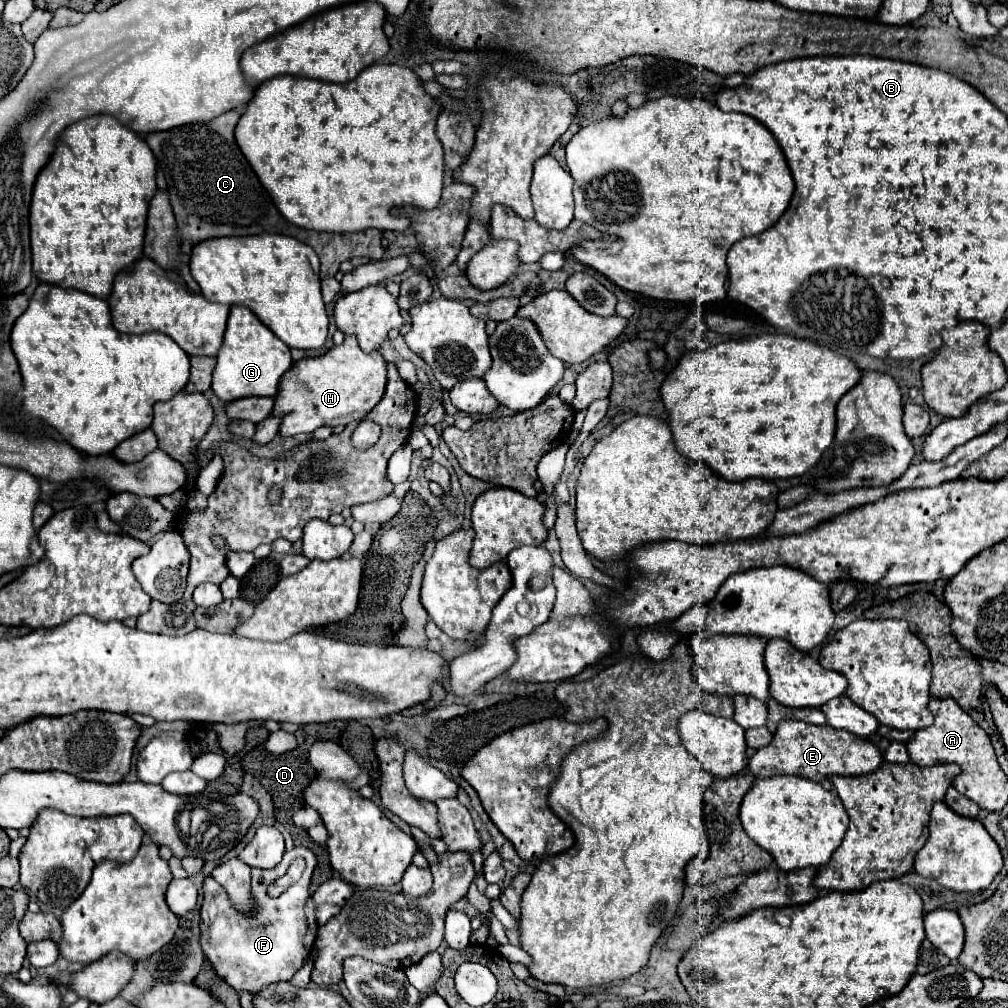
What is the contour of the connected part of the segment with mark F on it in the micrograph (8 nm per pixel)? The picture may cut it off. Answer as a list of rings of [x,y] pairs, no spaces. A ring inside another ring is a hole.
[[[294,847],[284,853],[284,859],[274,869],[252,869],[252,889],[250,901],[254,909],[250,913],[238,911],[226,889],[216,883],[212,877],[204,879],[204,903],[200,911],[200,929],[202,929],[202,951],[212,963],[212,969],[236,991],[256,991],[274,981],[290,981],[294,973],[310,957],[312,945],[316,941],[318,923],[316,923],[316,903],[310,893],[310,879],[316,867],[316,857],[308,847]],[[304,857],[306,869],[298,883],[286,889],[280,897],[272,899],[266,895],[266,887],[282,877],[292,863],[292,859]]]

